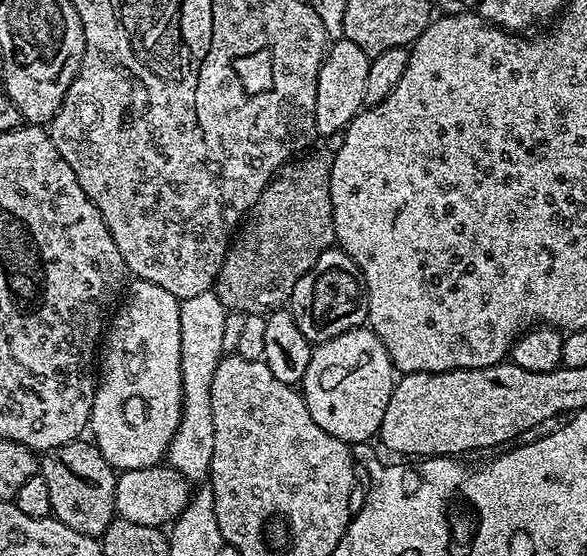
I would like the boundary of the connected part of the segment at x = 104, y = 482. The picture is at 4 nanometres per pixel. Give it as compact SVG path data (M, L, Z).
M78 438L70 444L52 448L50 452L44 453L39 464L39 474L47 482L47 491L51 494L51 515L54 520L63 522L63 526L71 526L71 530L79 530L79 534L99 538L107 530L109 523L115 519L115 486L118 473L107 462L107 458L103 458L96 444L88 439Z

